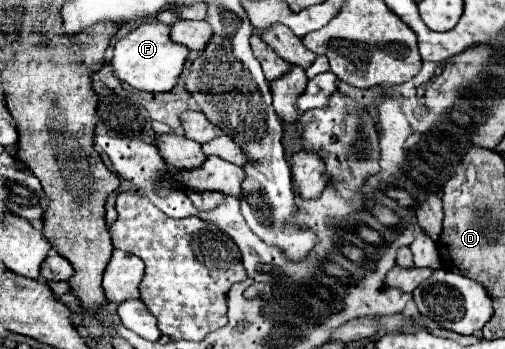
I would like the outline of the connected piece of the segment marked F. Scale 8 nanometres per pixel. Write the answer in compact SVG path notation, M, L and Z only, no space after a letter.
M157 20L139 24L133 32L129 32L125 38L117 40L113 48L113 76L121 82L127 82L135 90L145 92L169 92L181 74L183 62L187 60L189 50L181 44L171 42L169 38L169 26L161 24Z

